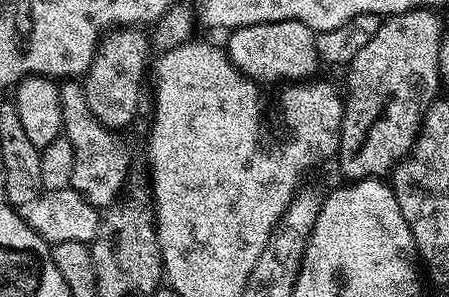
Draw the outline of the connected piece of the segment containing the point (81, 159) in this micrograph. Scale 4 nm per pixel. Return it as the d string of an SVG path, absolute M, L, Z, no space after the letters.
M76 82L65 84L60 88L61 118L62 135L68 139L70 146L74 146L74 174L71 187L96 209L107 210L117 203L118 197L129 183L128 148L116 137L119 135L113 129L102 126L102 122L94 118L90 106L86 106L83 87Z

